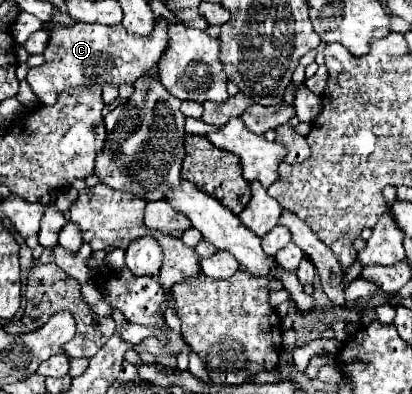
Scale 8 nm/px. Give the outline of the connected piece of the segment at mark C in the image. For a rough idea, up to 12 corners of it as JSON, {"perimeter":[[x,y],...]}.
{"perimeter":[[164,18],[150,36],[120,24],[55,26],[44,64],[26,82],[40,104],[104,78],[152,76],[168,44]]}

